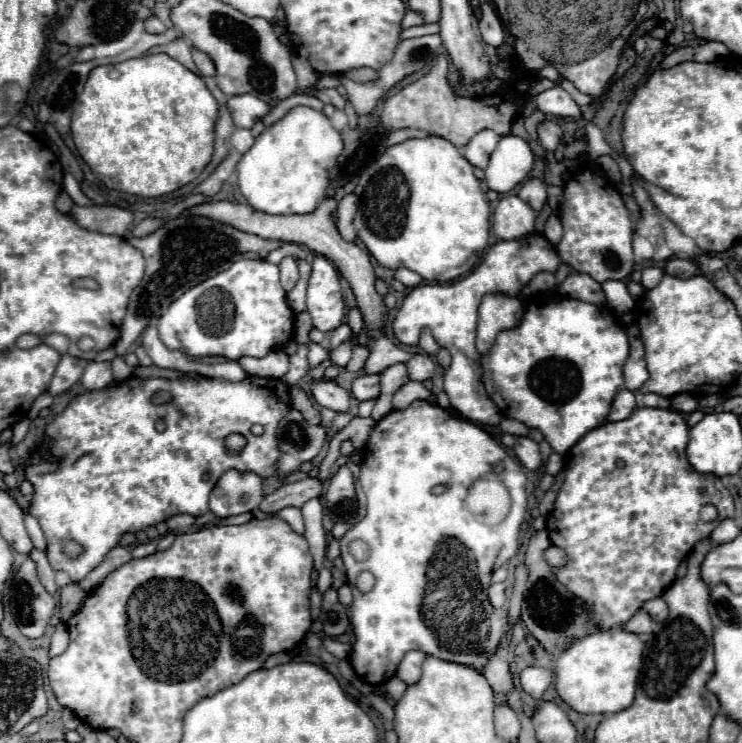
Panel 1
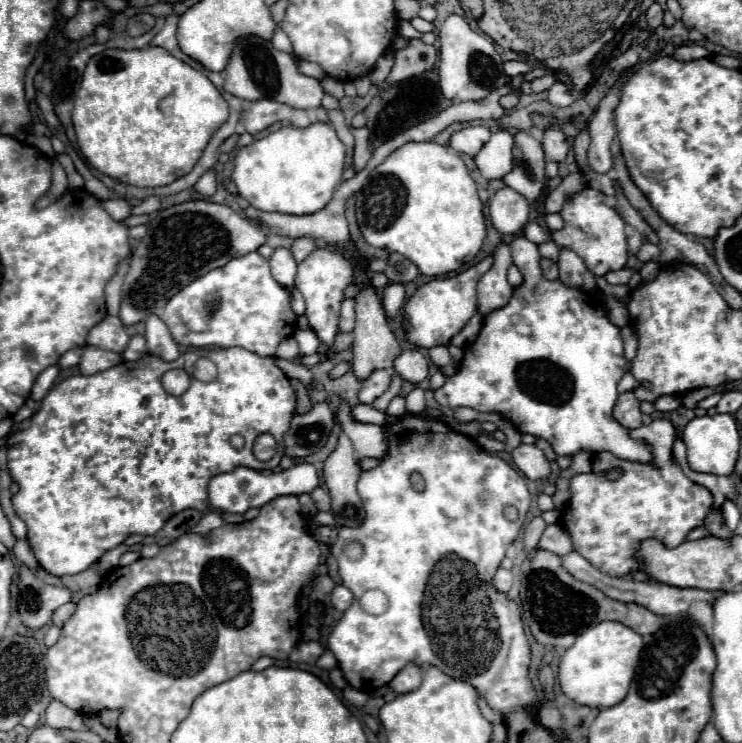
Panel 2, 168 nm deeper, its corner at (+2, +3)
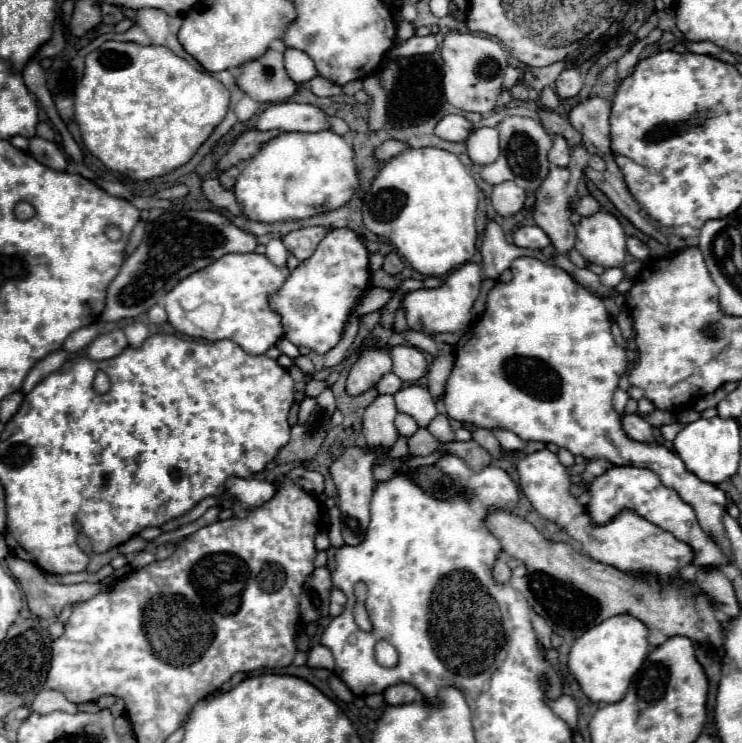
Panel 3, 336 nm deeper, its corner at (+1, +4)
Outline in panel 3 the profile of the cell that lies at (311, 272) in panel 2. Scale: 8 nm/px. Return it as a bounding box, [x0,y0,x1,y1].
[270,229,370,355]

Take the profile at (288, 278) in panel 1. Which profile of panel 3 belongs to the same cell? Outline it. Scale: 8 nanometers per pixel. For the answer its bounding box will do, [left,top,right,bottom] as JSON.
[264,239,288,267]

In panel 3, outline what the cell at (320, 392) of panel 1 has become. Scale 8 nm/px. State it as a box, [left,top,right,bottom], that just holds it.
[330,447,380,545]

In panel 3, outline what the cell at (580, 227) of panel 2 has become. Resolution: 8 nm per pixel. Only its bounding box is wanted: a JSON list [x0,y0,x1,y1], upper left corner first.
[576,211,626,267]

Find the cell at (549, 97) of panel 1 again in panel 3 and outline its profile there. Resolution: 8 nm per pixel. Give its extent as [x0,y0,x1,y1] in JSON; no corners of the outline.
[556,69,584,99]

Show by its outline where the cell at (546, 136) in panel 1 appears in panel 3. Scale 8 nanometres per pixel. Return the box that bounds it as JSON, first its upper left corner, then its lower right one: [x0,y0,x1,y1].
[548,137,570,167]

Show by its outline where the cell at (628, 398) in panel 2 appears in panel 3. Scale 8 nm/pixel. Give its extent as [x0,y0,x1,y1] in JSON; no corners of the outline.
[622,415,654,443]

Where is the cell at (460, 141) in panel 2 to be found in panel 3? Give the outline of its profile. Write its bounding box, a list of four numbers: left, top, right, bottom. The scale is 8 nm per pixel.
[434,115,474,141]

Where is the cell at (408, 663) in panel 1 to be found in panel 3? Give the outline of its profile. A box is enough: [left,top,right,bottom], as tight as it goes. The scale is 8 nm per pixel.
[384,685,420,705]

